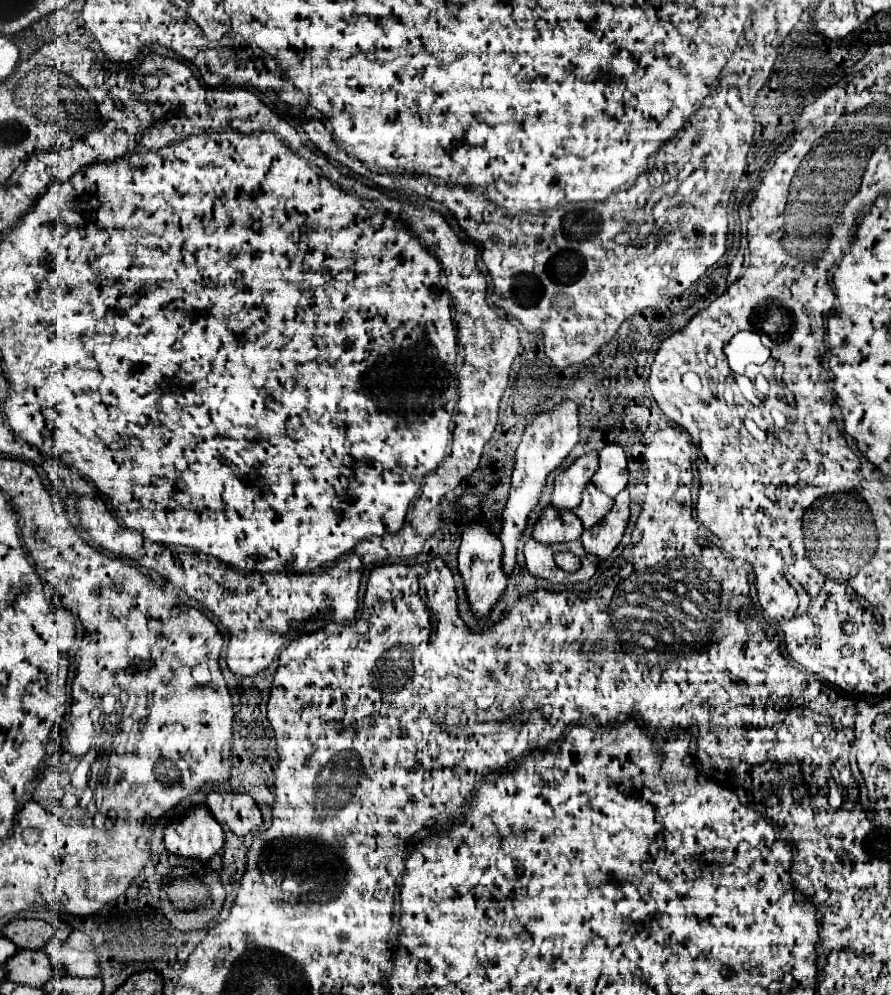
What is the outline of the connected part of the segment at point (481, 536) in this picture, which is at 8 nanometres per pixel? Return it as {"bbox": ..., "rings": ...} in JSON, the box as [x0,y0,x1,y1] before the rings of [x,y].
{"bbox":[458,521,506,617],"rings":[[[472,521],[464,533],[462,533],[462,545],[458,551],[458,571],[462,573],[468,601],[472,605],[472,611],[476,617],[488,617],[490,609],[506,589],[506,573],[502,573],[502,543],[498,541],[498,535],[484,523],[484,521]]]}

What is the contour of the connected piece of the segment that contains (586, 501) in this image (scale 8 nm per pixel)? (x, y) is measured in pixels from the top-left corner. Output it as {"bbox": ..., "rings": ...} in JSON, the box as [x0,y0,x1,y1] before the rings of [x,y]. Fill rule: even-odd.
{"bbox":[574,483,614,529],"rings":[[[588,483],[582,493],[582,501],[580,501],[578,509],[574,509],[574,513],[582,521],[584,529],[590,529],[598,521],[602,521],[602,517],[610,511],[610,505],[614,505],[614,499],[606,497],[592,483]]]}

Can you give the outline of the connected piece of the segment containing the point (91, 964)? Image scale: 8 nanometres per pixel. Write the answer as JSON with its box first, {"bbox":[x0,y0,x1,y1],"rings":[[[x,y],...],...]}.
{"bbox":[42,931,98,979],"rings":[[[72,931],[64,943],[60,943],[56,937],[50,939],[42,951],[46,951],[60,975],[80,979],[98,975],[98,957],[94,953],[94,945],[82,931]]]}

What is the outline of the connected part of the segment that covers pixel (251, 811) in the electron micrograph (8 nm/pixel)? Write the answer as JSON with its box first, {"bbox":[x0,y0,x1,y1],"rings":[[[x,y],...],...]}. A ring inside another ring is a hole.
{"bbox":[206,791,262,835],"rings":[[[210,791],[206,803],[216,821],[236,835],[250,835],[262,825],[260,809],[248,793]]]}

